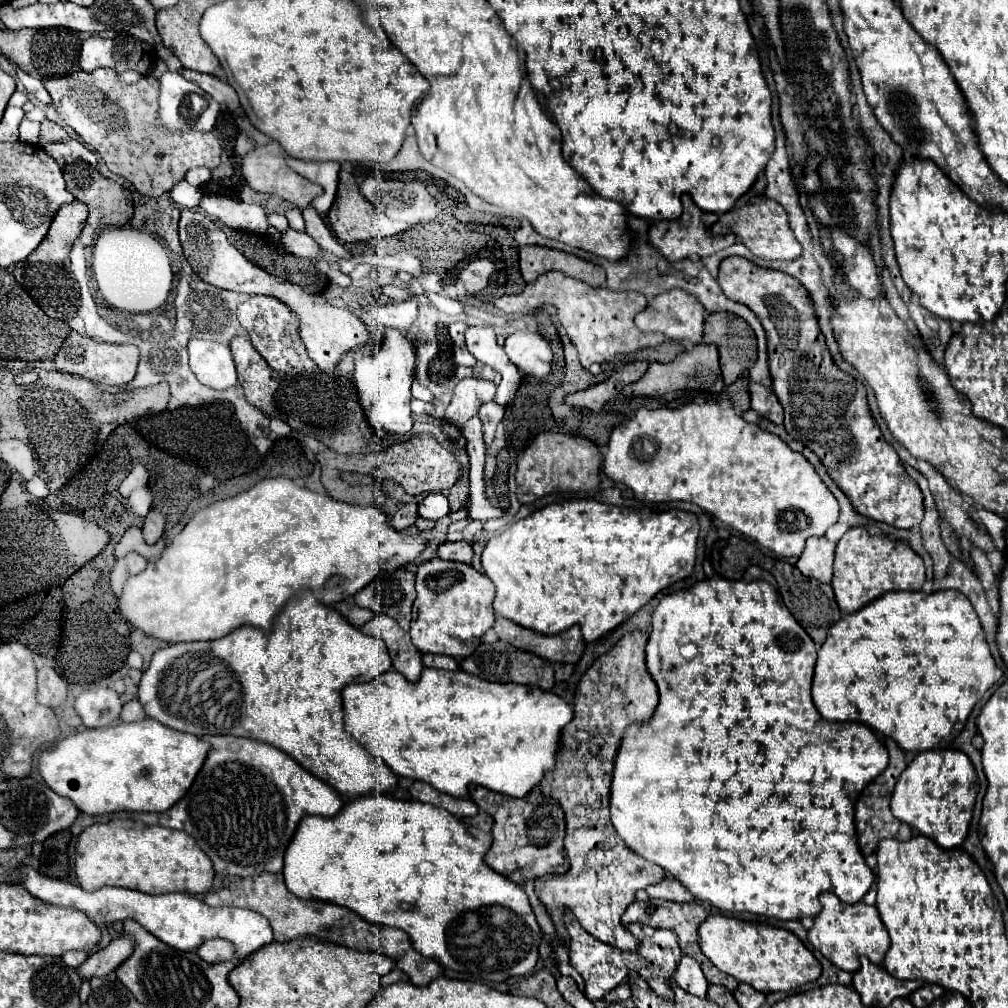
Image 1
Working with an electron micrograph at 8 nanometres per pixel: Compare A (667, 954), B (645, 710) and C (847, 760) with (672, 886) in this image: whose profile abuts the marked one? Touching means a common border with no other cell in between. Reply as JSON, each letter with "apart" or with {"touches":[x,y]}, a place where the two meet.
{"A":"apart","B":{"touches":[658,882]},"C":{"touches":[682,884]}}

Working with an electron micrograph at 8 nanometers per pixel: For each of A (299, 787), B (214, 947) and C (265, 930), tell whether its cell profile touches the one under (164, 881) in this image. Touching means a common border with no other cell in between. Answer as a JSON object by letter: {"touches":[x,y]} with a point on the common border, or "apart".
{"A":{"touches":[195,842]},"B":"apart","C":{"touches":[137,889]}}

